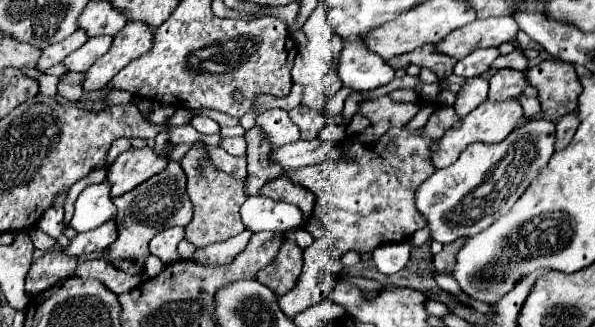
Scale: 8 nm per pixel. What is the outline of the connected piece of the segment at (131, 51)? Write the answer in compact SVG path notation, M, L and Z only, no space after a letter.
M140 21L126 23L124 29L114 35L110 51L86 71L82 81L84 93L104 89L120 69L146 53L148 47L152 47L152 31L146 25L140 25Z

